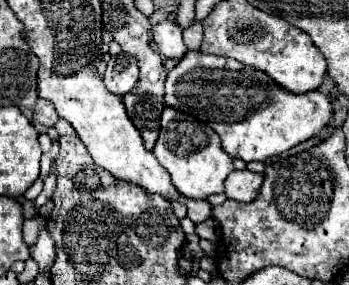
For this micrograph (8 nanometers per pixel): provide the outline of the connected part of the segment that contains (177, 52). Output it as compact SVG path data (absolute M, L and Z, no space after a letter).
M162 20L158 24L152 26L152 38L158 44L158 50L166 56L166 58L182 58L186 54L186 44L182 40L182 32L178 28L178 24Z

